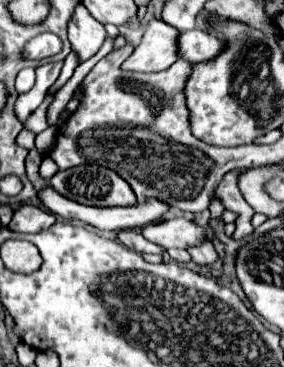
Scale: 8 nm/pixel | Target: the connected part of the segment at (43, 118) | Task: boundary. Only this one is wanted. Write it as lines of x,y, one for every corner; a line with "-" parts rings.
49,92
49,94
45,96
45,100
41,102
41,106
37,108
37,112
33,112
33,116
29,116
29,120
25,122
25,128
27,128
27,130
39,134
39,132
43,132
43,130
49,126
49,122
47,122
47,108
49,108
51,102
53,102
53,94

